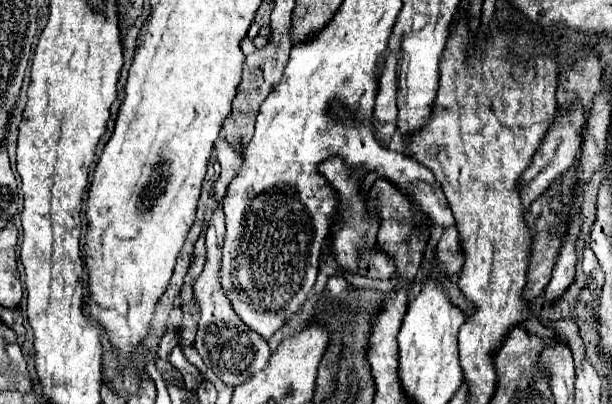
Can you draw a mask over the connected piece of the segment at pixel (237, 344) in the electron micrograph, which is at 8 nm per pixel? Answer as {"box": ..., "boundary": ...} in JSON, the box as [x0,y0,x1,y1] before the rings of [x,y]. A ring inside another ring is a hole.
{"box":[193,206,271,386],"boundary":[[[217,206],[213,210],[209,224],[207,224],[207,230],[205,230],[205,236],[207,236],[205,270],[193,286],[193,296],[197,298],[199,308],[201,308],[195,348],[197,348],[197,352],[203,358],[207,368],[215,370],[217,376],[225,384],[237,386],[237,384],[243,384],[245,380],[249,380],[255,372],[263,370],[269,364],[271,350],[269,350],[267,342],[261,340],[261,336],[251,332],[249,328],[245,328],[245,324],[241,324],[241,320],[237,320],[237,314],[233,312],[233,308],[229,308],[229,296],[225,296],[225,292],[221,292],[217,266],[219,266],[219,254],[221,254],[219,250],[221,250],[223,234],[225,234],[225,218],[223,218],[221,206]]]}

